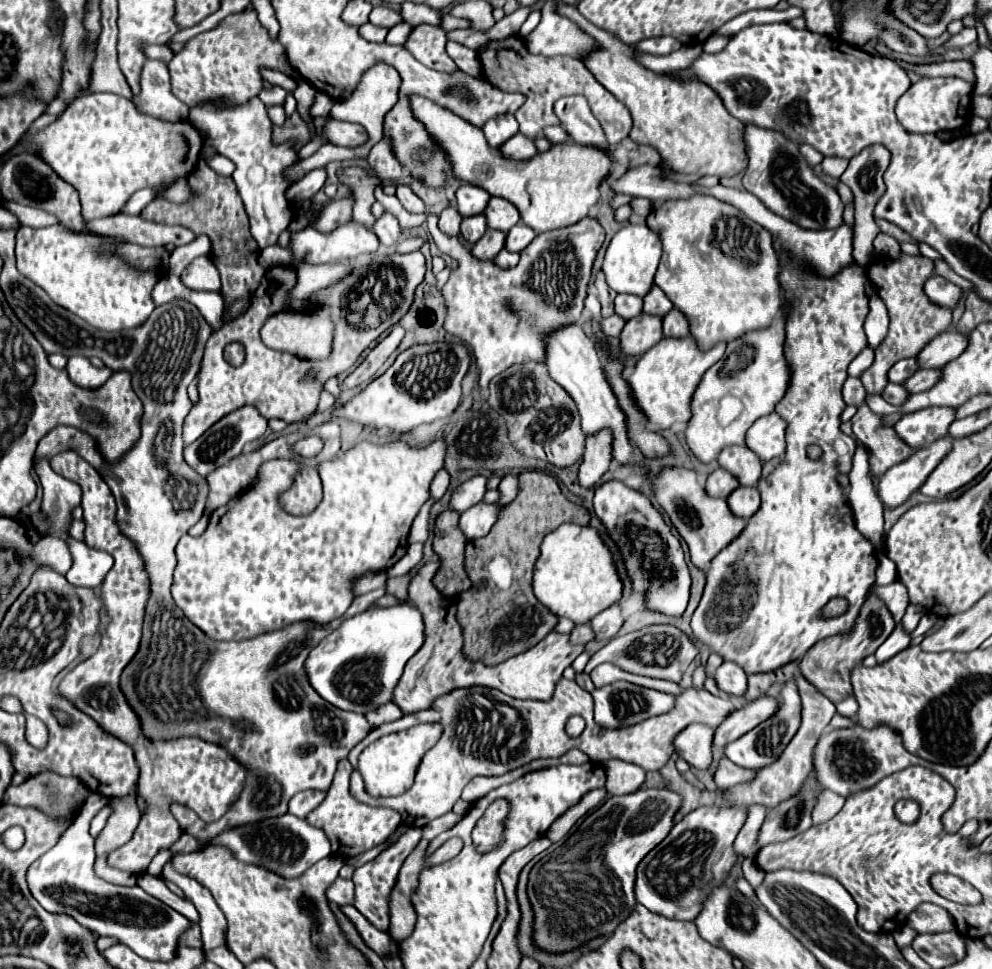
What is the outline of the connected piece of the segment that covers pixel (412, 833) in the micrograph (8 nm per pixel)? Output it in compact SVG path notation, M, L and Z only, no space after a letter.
M408 829L390 849L386 849L384 853L380 853L374 861L358 867L354 871L354 885L356 885L356 903L354 907L372 923L376 925L378 929L382 931L388 931L388 897L390 897L390 891L396 883L396 875L404 863L404 859L410 855L410 851L416 847L416 843L420 841L422 837L422 831L420 829Z

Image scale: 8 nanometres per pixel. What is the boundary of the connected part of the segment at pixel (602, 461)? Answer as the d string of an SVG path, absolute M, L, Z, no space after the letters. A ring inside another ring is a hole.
M602 431L594 437L586 437L586 449L584 457L578 469L578 483L582 487L594 485L608 469L610 469L610 433Z

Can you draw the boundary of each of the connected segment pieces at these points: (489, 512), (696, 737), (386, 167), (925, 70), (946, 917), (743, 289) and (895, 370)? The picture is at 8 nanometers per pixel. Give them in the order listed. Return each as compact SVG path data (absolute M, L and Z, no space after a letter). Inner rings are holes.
M478 503L478 505L470 507L468 511L460 513L458 525L468 539L478 539L478 537L484 537L490 531L498 513L500 513L500 505Z
M688 725L678 737L674 737L674 749L696 769L706 769L712 763L712 735L714 731L708 725Z
M384 139L378 145L374 145L370 155L368 155L370 171L374 171L374 175L380 181L394 181L394 179L398 179L402 175L402 165L398 161L394 161L394 159L396 157L392 155L388 141Z
M894 59L894 63L898 63L908 73L918 73L920 77L960 77L972 85L976 83L972 61L942 61L942 63L912 65L912 63Z
M924 903L914 913L910 913L908 927L912 927L916 933L952 931L954 919L946 909L942 909L938 905L932 905L932 903Z
M688 197L688 199L682 199L682 201L666 201L666 203L660 203L658 209L654 213L648 215L646 219L646 225L650 227L650 231L658 233L660 241L662 241L662 259L660 259L660 265L658 265L658 271L656 271L656 277L654 277L654 283L666 293L666 297L672 301L674 307L678 307L686 317L688 317L688 323L690 323L690 335L694 337L698 349L712 349L718 341L732 341L736 337L742 337L744 333L748 331L758 331L758 329L766 329L770 327L772 319L776 317L776 313L780 311L782 307L782 289L780 289L780 283L778 283L778 273L780 273L780 267L778 267L778 257L776 257L776 251L772 247L772 235L762 229L762 225L758 225L756 221L752 221L750 217L746 217L740 209L736 209L734 205L726 203L726 201L718 201L718 199L712 199L712 197Z
M902 359L892 365L892 369L888 373L888 381L890 383L904 383L908 377L912 377L914 371L918 371L916 359Z

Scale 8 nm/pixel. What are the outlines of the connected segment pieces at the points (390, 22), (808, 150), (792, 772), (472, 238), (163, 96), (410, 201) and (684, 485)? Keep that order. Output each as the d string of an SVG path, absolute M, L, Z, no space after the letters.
M380 5L380 7L374 7L374 11L370 13L370 23L374 23L374 25L380 25L380 27L394 27L394 23L398 25L398 23L402 23L404 19L402 19L402 15L398 13L398 11L394 11L394 9L390 9L390 7L386 7L386 5Z
M800 145L800 153L804 155L804 159L806 159L806 163L808 163L810 167L816 167L816 165L822 163L822 159L824 159L816 149L812 149L812 147L808 147L808 145Z
M798 675L796 685L798 685L798 691L802 697L802 725L800 725L798 733L792 737L790 745L778 757L778 761L774 761L766 769L758 771L756 779L752 783L748 783L748 795L754 797L752 801L758 799L760 803L764 803L768 807L788 801L790 797L794 797L794 793L798 793L802 789L806 777L812 773L812 751L816 747L816 741L822 735L822 731L826 729L826 725L830 723L832 715L836 713L836 705L828 697L822 697L822 693L818 693L818 689L814 689L814 685L810 685L810 681L806 681L806 677Z
M474 215L474 217L466 217L462 221L462 237L474 245L482 235L486 233L486 217L484 215Z
M148 59L140 75L140 93L132 97L132 103L142 115L150 115L164 121L186 121L188 105L178 101L170 87L168 67L160 61Z
M398 185L398 187L396 187L396 197L398 197L400 203L404 205L404 209L410 211L410 213L424 213L424 211L426 211L422 199L416 197L414 191L412 191L410 187L406 187L406 185Z
M664 467L652 479L652 491L660 507L668 513L672 525L678 529L682 539L688 543L692 563L702 571L708 569L710 559L714 559L734 537L738 537L746 525L744 519L730 513L724 499L712 499L706 495L704 487L698 485L696 473L692 469Z

